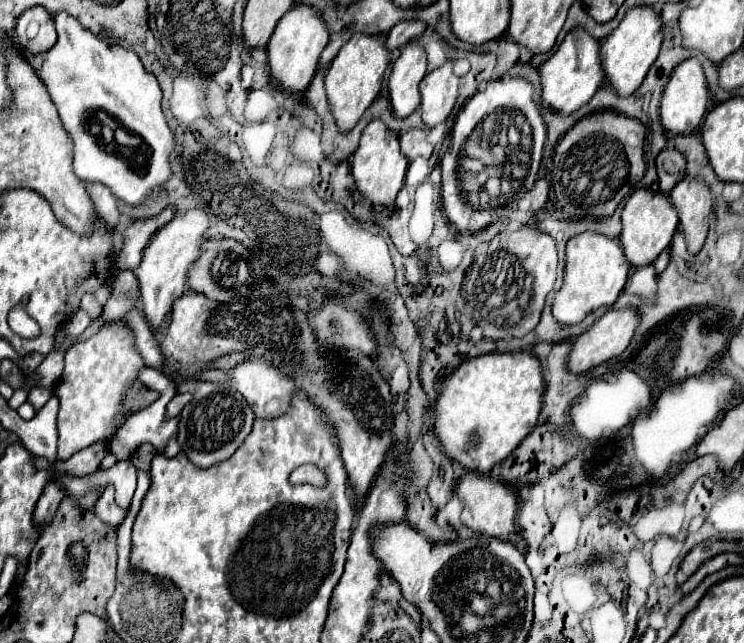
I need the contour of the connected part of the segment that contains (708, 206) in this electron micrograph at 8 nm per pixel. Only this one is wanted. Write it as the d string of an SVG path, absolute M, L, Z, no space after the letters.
M685 177L669 195L679 213L679 231L685 235L687 251L697 255L705 243L709 229L709 215L713 211L713 197L705 181Z

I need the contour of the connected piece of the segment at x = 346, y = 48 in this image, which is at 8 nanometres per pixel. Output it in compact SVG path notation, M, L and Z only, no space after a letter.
M355 33L349 39L349 43L341 47L341 51L333 59L333 63L325 75L325 91L327 91L329 107L335 117L337 129L341 133L351 131L363 117L365 109L375 101L375 97L381 91L383 73L387 67L389 67L389 51L383 43L383 35L373 37L373 35Z

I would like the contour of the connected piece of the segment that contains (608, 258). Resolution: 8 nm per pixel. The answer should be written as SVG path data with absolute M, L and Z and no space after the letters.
M591 231L571 237L567 243L567 265L563 285L553 299L553 317L561 325L577 325L591 311L599 307L611 307L627 283L627 273L629 263L617 239Z

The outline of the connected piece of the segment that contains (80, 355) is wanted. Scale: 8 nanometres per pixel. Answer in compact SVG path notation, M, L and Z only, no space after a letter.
M123 321L117 323L109 323L105 327L99 329L99 333L95 337L89 337L85 341L75 343L67 355L65 355L65 369L63 375L55 387L53 393L59 395L59 415L57 415L57 427L59 427L59 459L69 459L71 455L75 455L77 451L97 443L99 439L109 437L111 433L115 433L115 419L117 419L117 411L121 405L121 397L125 393L125 389L129 387L129 383L133 383L137 379L137 371L143 367L143 359L141 355L135 351L133 345L133 333L129 331L129 327Z

